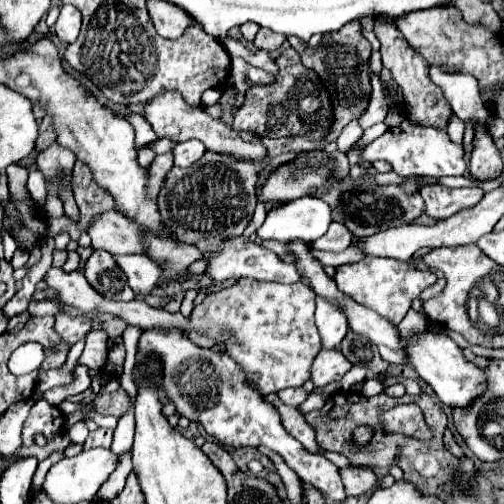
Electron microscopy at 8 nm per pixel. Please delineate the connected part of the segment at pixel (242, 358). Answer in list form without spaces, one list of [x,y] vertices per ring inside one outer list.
[[[51,267],[43,277],[49,289],[57,291],[57,301],[61,305],[75,307],[83,313],[111,313],[123,319],[127,325],[139,329],[177,329],[181,333],[197,331],[201,337],[219,341],[219,351],[227,353],[233,361],[243,365],[247,385],[259,391],[263,397],[285,387],[301,387],[309,379],[309,367],[315,359],[315,353],[321,349],[321,339],[313,321],[315,313],[315,293],[307,289],[303,281],[281,285],[281,283],[263,283],[255,279],[239,279],[235,285],[225,287],[217,293],[211,293],[197,305],[187,319],[181,313],[169,313],[147,305],[143,299],[133,299],[129,303],[111,301],[99,295],[85,279],[83,271],[63,271]]]

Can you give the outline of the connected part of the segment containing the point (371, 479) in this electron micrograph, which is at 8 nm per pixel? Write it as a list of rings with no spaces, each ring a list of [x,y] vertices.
[[[345,467],[341,469],[343,483],[347,489],[347,495],[359,497],[363,493],[371,493],[377,489],[377,475],[369,467]]]

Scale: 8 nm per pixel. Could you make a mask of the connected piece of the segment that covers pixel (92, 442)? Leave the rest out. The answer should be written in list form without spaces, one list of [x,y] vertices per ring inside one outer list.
[[[95,429],[95,431],[89,433],[87,441],[83,443],[83,451],[95,449],[95,447],[105,447],[105,449],[109,449],[111,437],[113,437],[113,431],[111,431],[111,429]]]

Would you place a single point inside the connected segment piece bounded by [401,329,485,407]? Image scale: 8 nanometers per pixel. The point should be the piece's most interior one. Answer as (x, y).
(436, 359)

